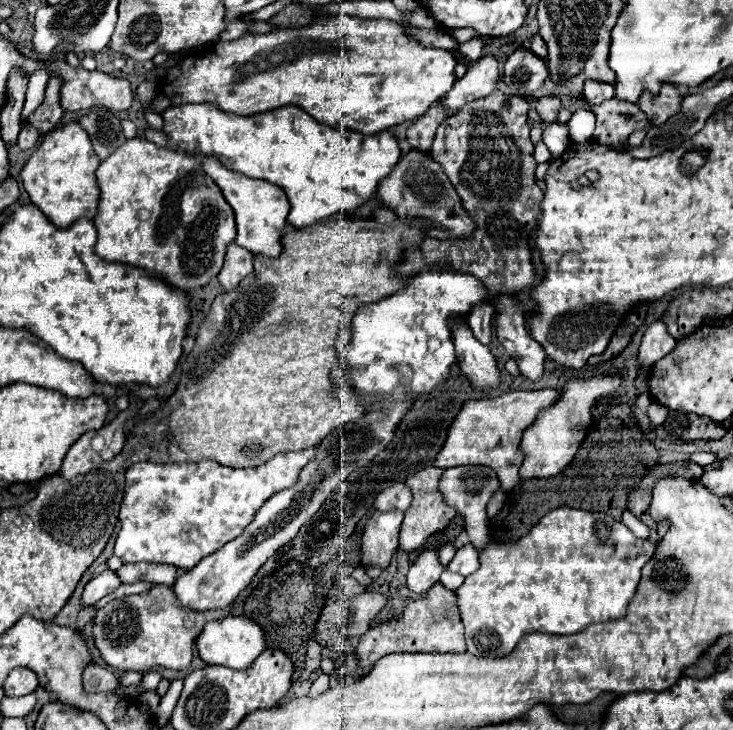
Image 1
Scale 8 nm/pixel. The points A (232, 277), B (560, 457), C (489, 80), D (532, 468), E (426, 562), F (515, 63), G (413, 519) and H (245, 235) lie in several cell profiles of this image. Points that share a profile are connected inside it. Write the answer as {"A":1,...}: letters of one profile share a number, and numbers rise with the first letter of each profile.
{"A":1,"B":2,"C":3,"D":2,"E":4,"F":5,"G":6,"H":7}

